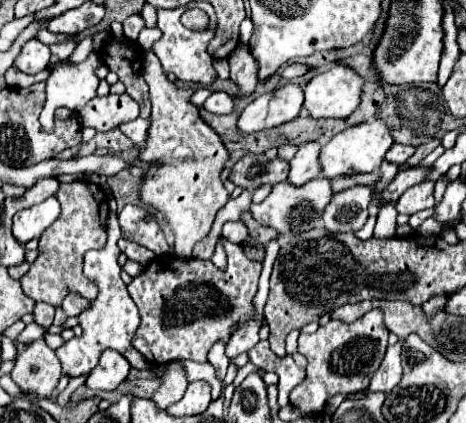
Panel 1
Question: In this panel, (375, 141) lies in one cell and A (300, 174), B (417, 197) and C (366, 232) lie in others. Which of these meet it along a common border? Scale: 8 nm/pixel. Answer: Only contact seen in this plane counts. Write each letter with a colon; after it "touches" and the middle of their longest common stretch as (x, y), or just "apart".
A: touches (320, 161)
B: apart
C: apart

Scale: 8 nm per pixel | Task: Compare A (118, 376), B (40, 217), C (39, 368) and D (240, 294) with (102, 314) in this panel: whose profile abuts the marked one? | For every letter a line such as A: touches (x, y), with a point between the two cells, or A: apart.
A: touches (100, 356)
B: apart
C: touches (58, 362)
D: touches (138, 312)

